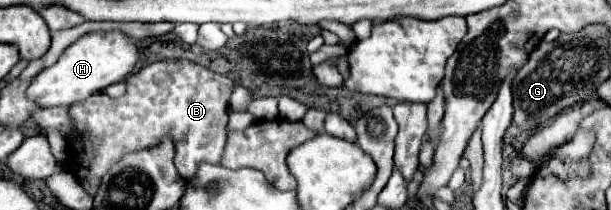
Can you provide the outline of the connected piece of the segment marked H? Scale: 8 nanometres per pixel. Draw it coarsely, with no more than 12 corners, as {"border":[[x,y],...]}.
{"border":[[89,32],[35,76],[27,94],[71,106],[125,80],[139,48]]}

